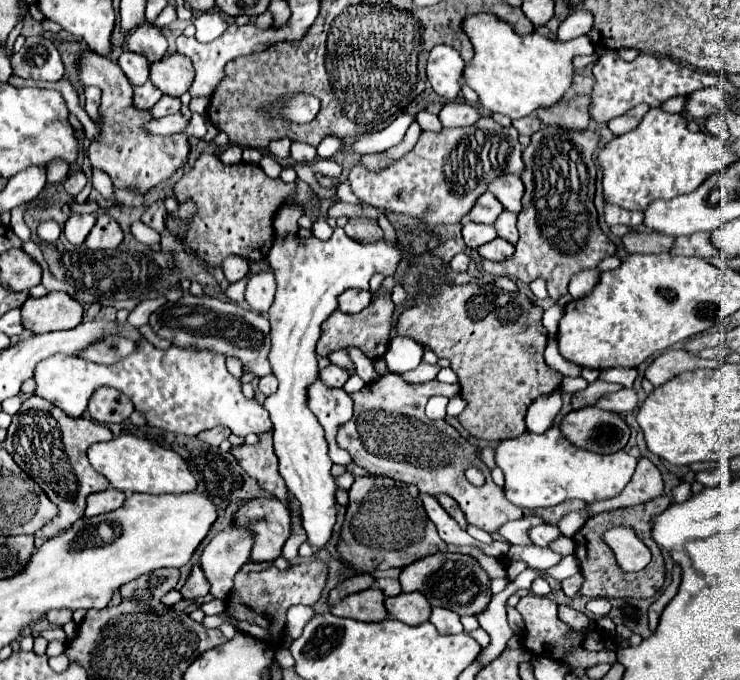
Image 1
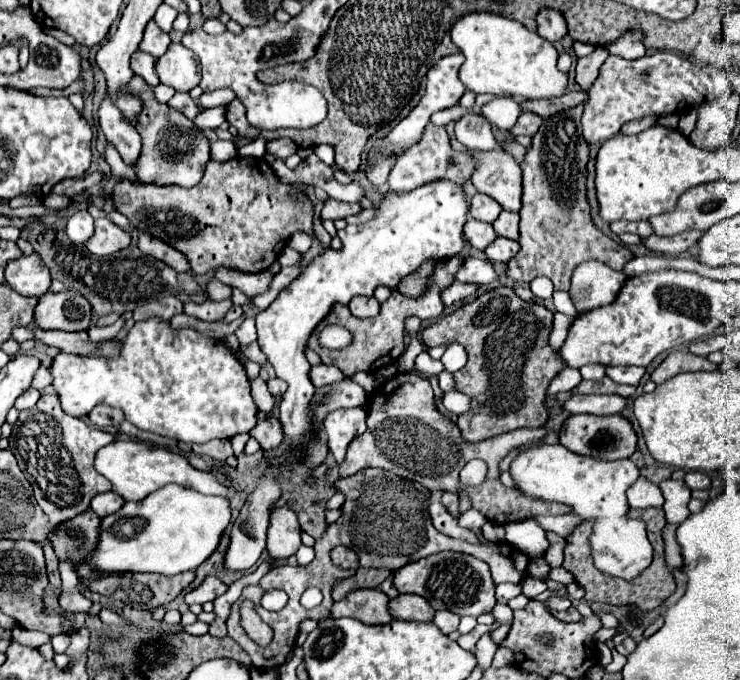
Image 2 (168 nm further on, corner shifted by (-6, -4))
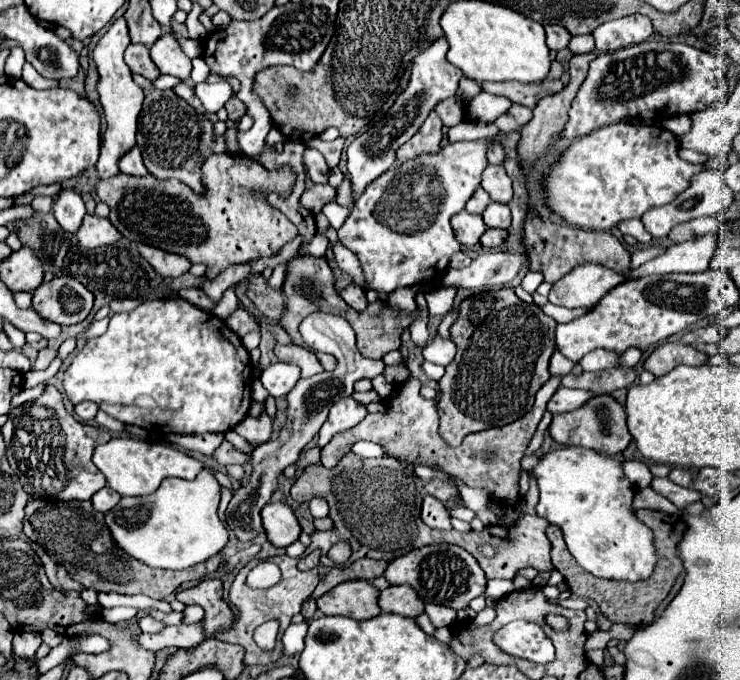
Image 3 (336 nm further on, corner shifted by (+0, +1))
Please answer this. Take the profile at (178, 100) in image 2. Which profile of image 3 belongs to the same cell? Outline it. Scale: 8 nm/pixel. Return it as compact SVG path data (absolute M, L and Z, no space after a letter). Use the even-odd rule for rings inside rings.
M181 81L179 85L175 85L175 89L173 89L179 97L183 97L191 107L195 107L195 109L201 109L201 101L199 101L199 97L195 95L195 91L193 91L193 87L189 85L189 83L185 83L185 81Z

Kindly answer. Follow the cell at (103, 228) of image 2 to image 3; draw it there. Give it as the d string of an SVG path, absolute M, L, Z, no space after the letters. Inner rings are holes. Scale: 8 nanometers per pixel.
M85 215L83 225L79 227L77 239L79 239L79 245L83 245L87 249L95 249L95 247L105 247L105 245L117 243L121 239L121 235L111 225L109 219L101 219L97 215Z

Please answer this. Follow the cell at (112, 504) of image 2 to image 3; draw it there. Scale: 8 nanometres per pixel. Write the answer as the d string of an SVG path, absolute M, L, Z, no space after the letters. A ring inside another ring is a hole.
M103 487L101 491L97 491L93 497L91 497L91 503L97 511L101 513L107 513L109 509L113 509L117 505L117 501L121 499L119 493L115 493L111 487Z

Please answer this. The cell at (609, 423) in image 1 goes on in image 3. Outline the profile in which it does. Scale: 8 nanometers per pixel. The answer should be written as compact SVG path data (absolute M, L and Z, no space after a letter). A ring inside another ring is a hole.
M611 395L591 397L579 409L553 415L553 421L549 425L549 435L559 445L587 447L587 449L593 449L603 455L623 453L631 441L631 433L627 431L627 413L625 413L623 405L619 405Z

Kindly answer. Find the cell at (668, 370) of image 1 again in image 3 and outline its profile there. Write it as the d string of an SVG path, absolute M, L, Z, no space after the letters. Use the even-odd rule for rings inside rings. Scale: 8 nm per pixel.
M661 343L657 349L647 357L645 369L651 371L655 377L669 373L677 365L705 365L709 355L693 349L691 345L681 343Z

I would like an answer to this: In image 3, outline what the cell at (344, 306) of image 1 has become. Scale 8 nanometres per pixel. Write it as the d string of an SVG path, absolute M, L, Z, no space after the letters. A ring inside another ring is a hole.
M349 285L341 291L341 297L345 299L347 305L351 305L357 311L363 311L367 307L367 299L365 299L365 289L357 287L357 285Z

